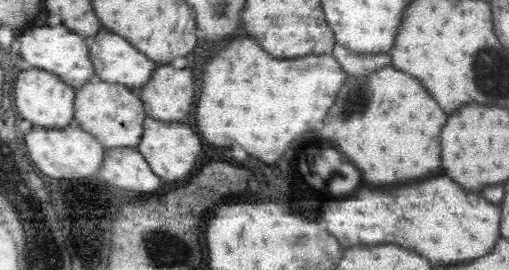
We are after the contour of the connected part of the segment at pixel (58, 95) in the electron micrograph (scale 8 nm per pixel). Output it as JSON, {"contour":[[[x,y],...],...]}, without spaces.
{"contour":[[[31,68],[17,77],[16,104],[22,118],[34,126],[50,129],[64,129],[77,117],[77,89],[66,83],[61,76],[40,68]]]}

